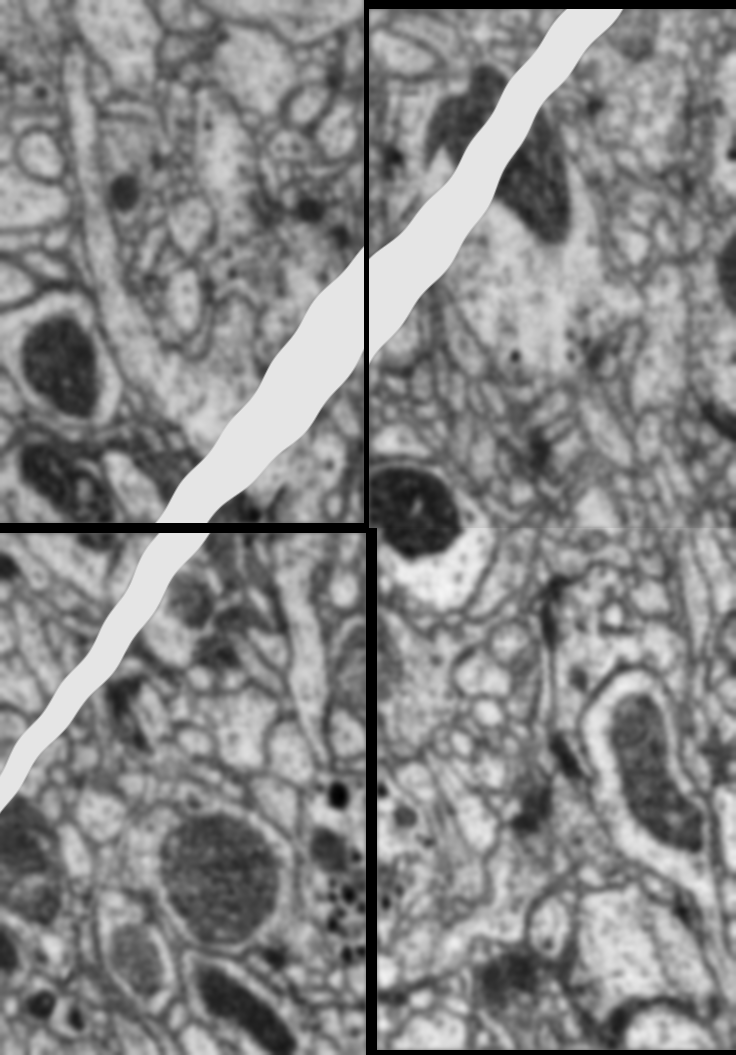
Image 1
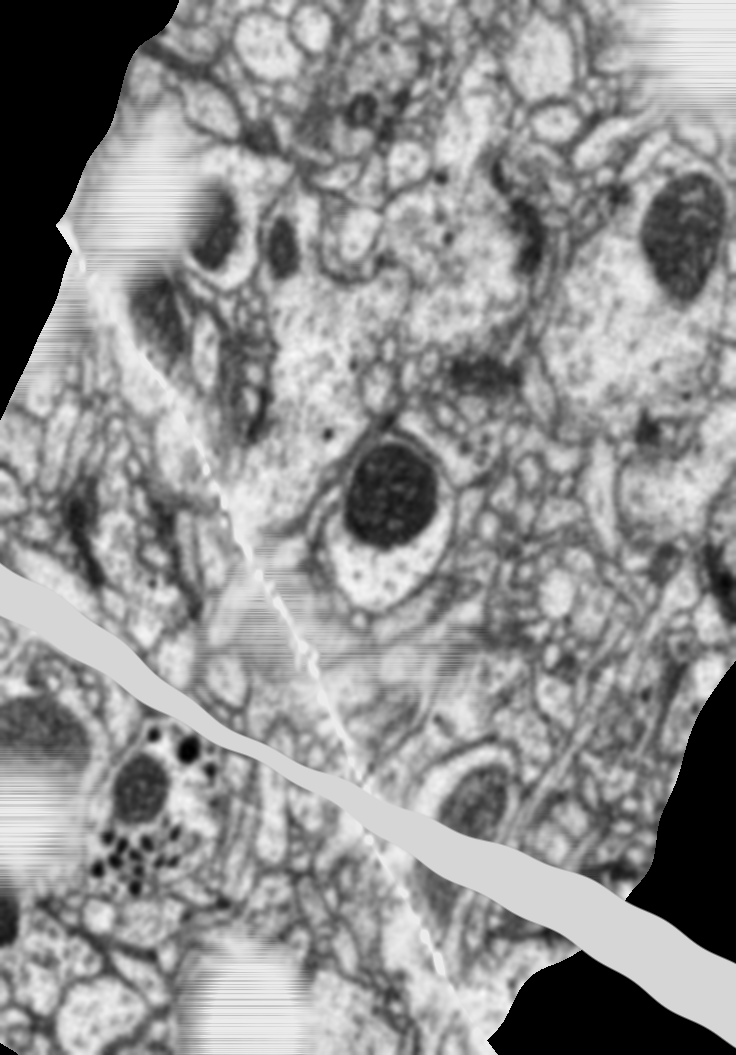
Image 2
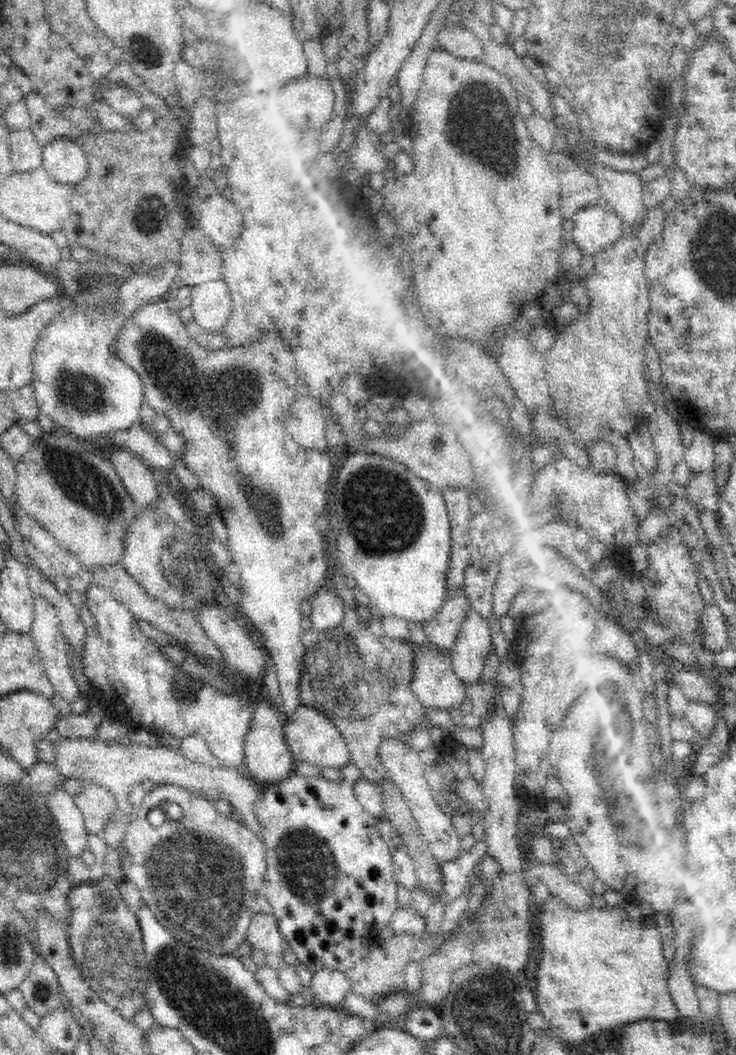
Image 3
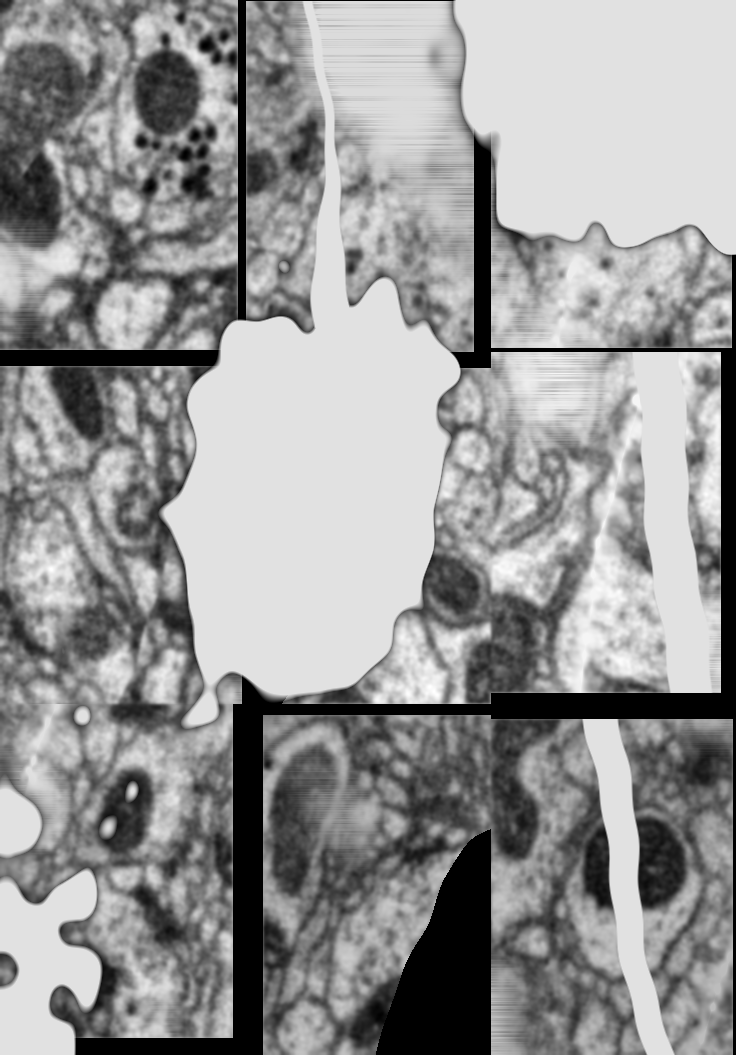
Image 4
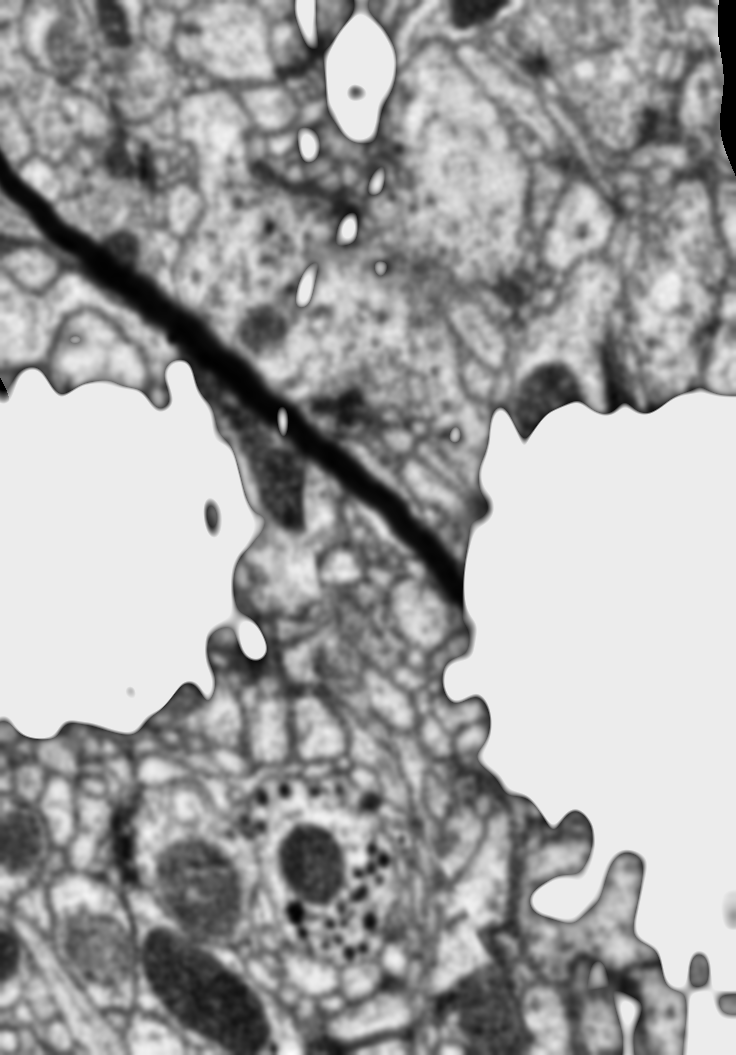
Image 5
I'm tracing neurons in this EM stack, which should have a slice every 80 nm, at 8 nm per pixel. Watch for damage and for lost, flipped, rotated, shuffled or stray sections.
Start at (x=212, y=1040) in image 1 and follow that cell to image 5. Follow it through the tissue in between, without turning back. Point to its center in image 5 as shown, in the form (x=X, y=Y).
(x=155, y=1047)

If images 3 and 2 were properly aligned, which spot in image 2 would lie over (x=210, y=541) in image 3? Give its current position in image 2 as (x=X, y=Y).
(x=224, y=434)

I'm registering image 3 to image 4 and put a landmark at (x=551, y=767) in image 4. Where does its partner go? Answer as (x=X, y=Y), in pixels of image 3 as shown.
(x=278, y=444)

